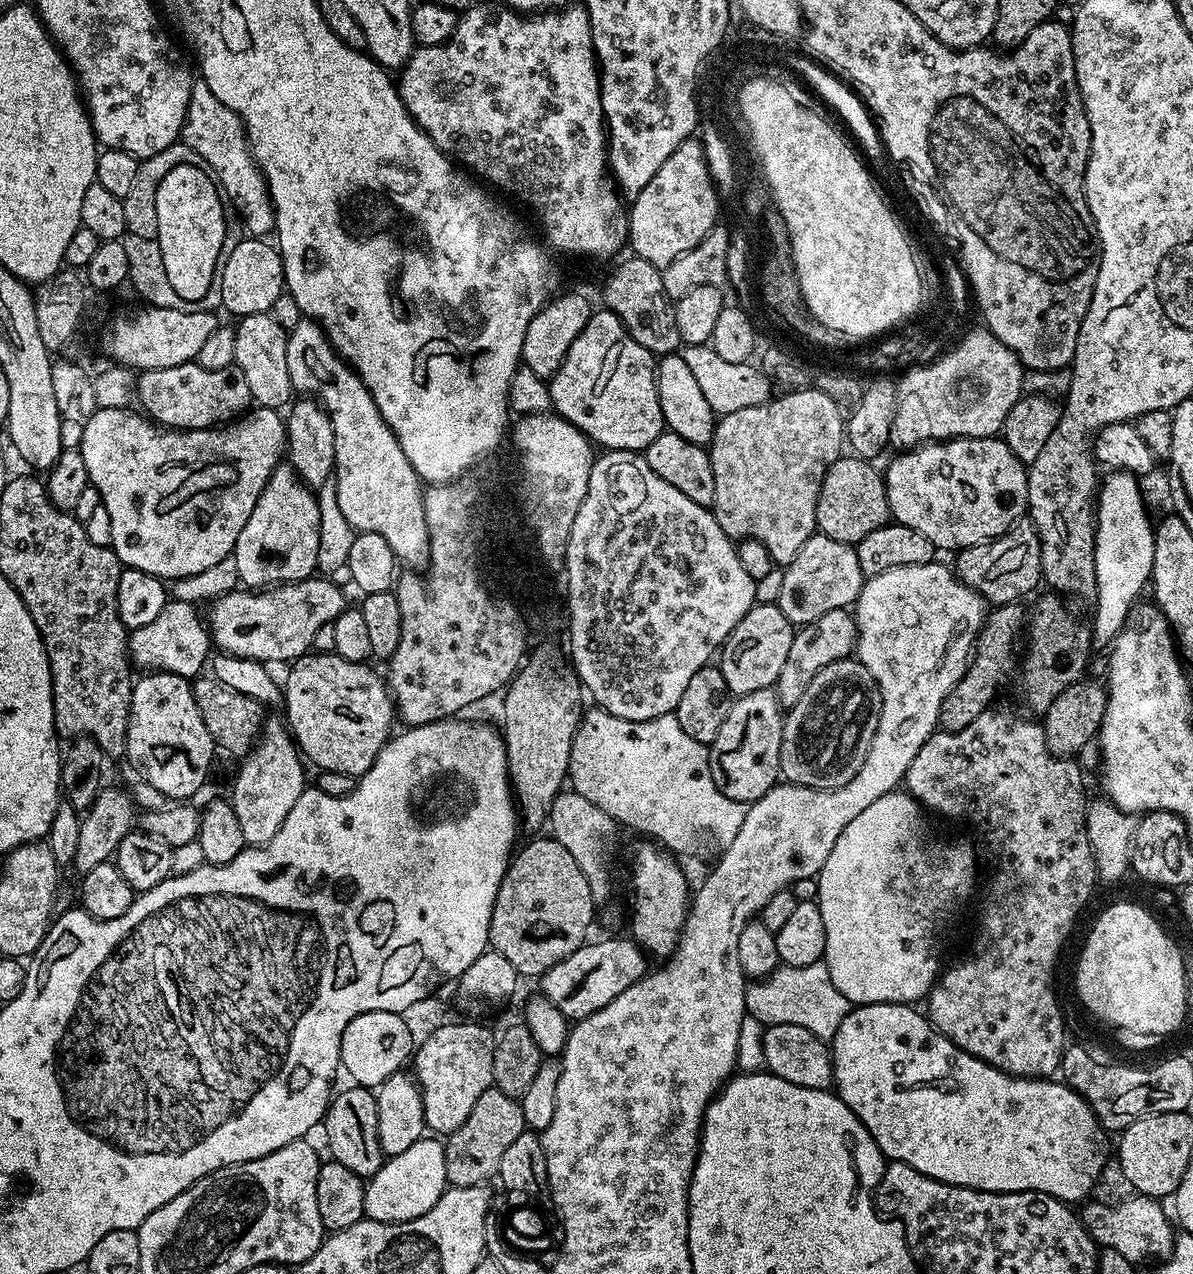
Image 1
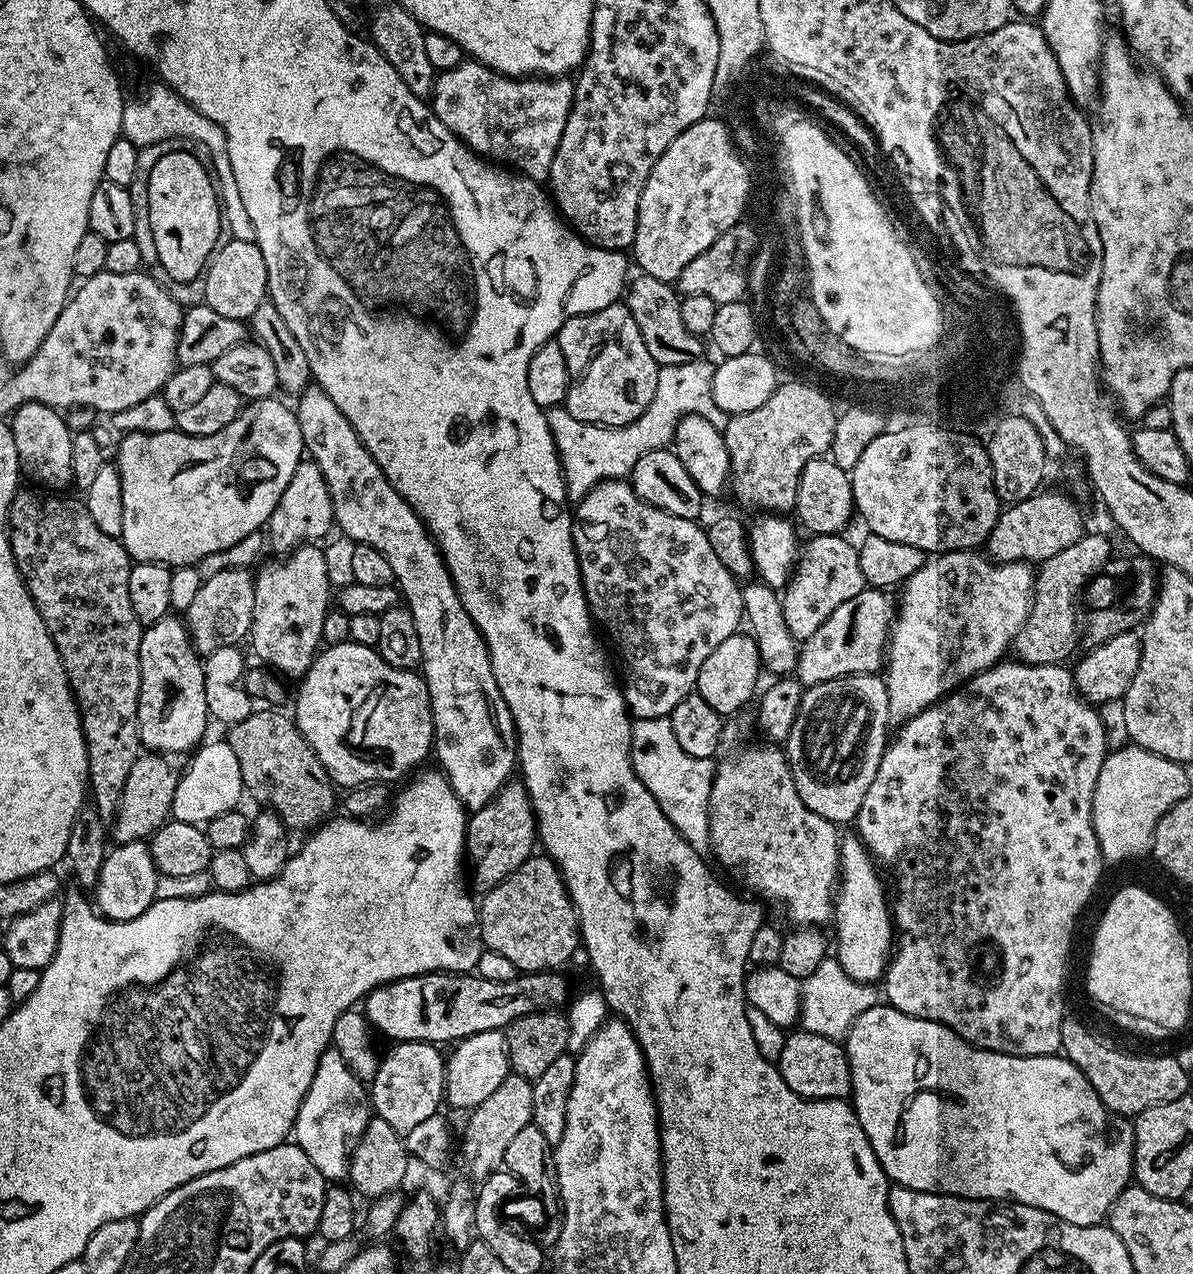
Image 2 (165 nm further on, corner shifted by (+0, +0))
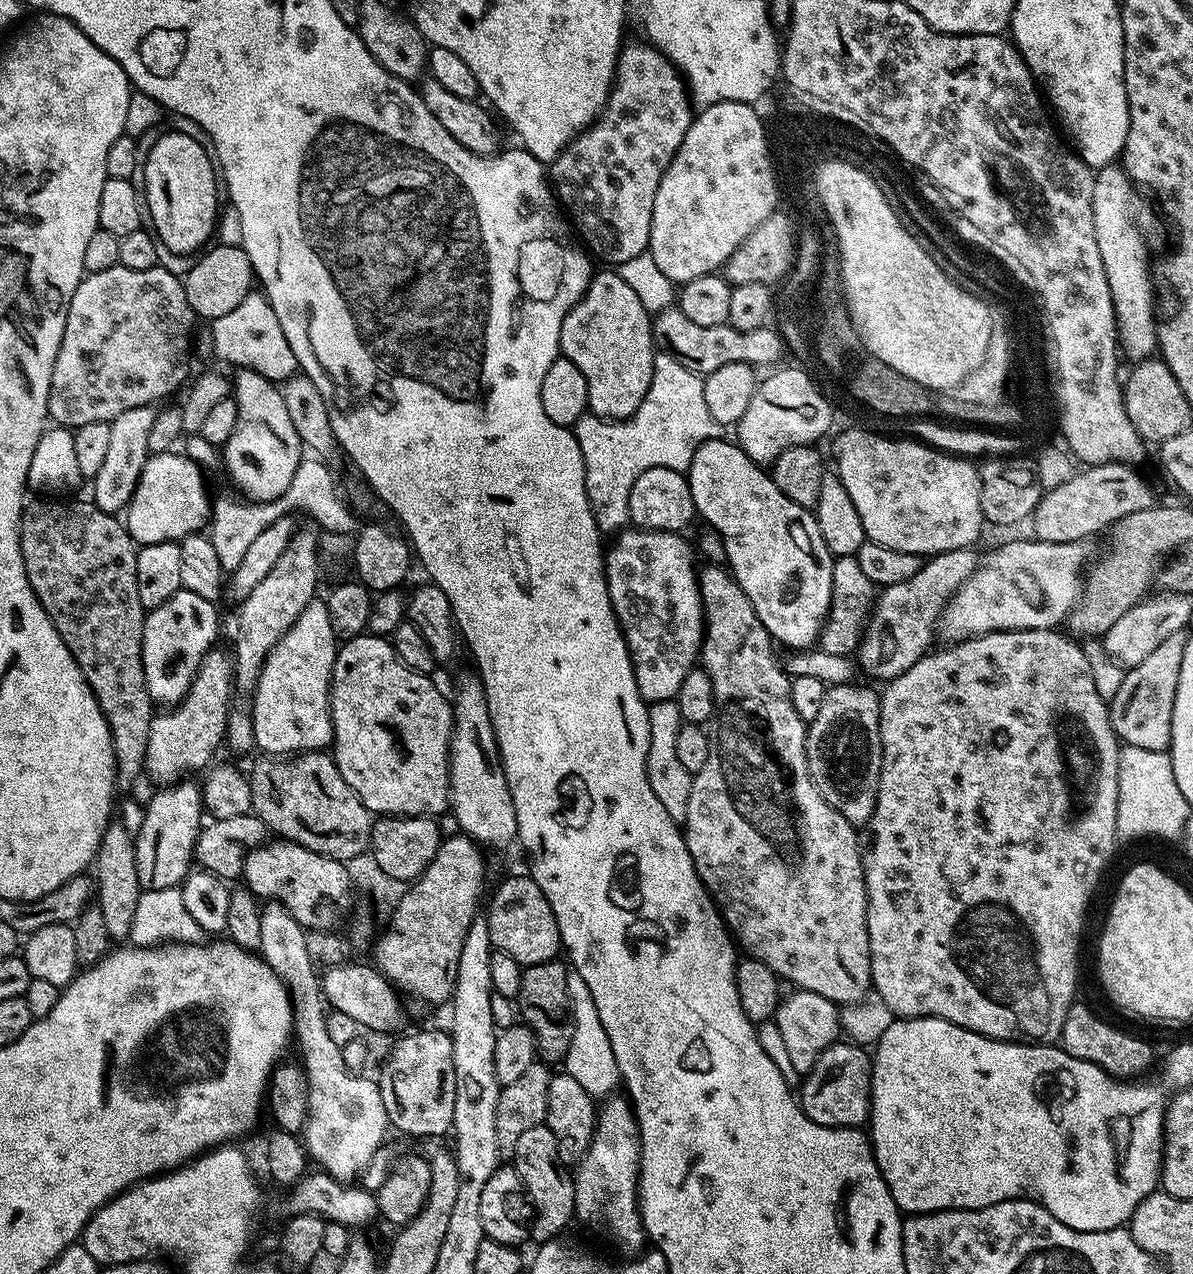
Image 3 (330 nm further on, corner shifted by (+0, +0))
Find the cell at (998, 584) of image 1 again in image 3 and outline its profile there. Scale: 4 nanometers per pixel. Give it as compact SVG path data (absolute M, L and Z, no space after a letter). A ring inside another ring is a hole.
M1094 464L1077 471L1062 486L1045 491L1032 511L1031 535L1042 542L1087 541L1095 532L1111 529L1126 514L1153 507L1152 488L1130 464Z

